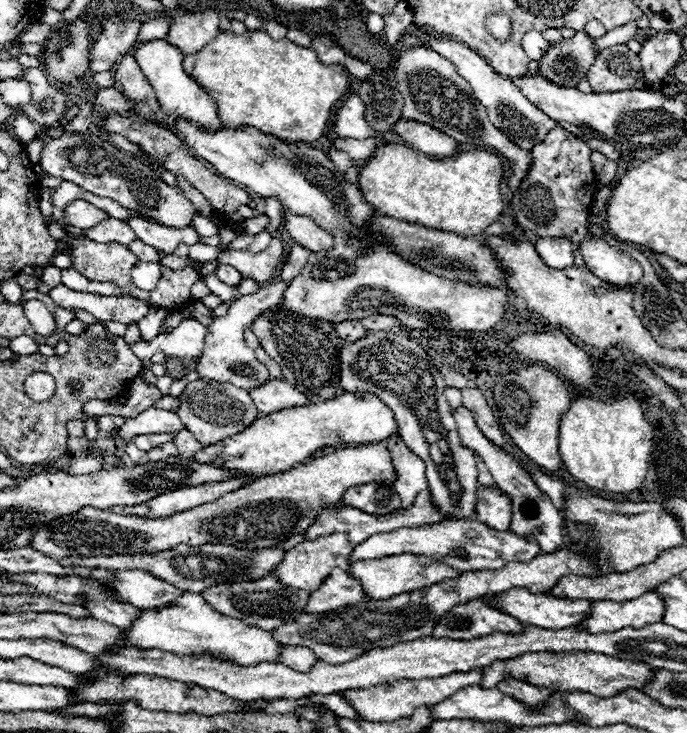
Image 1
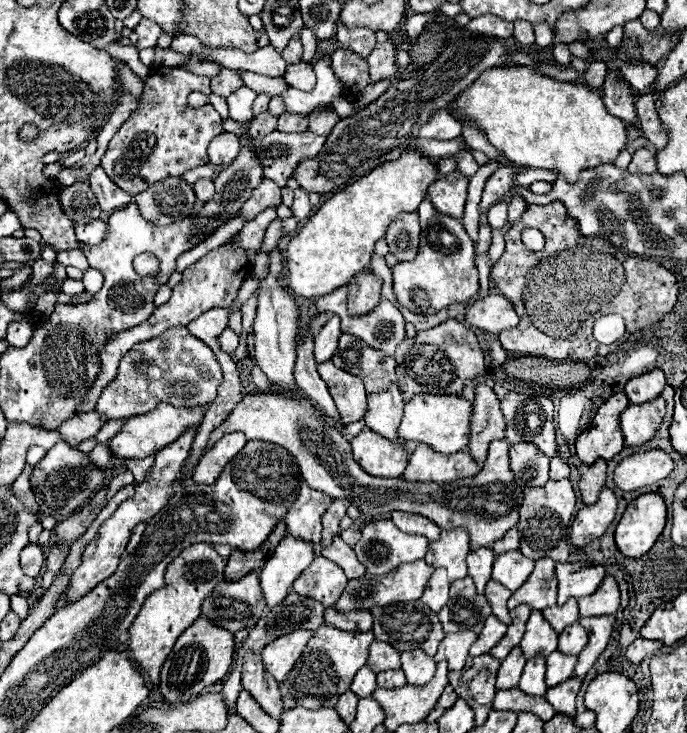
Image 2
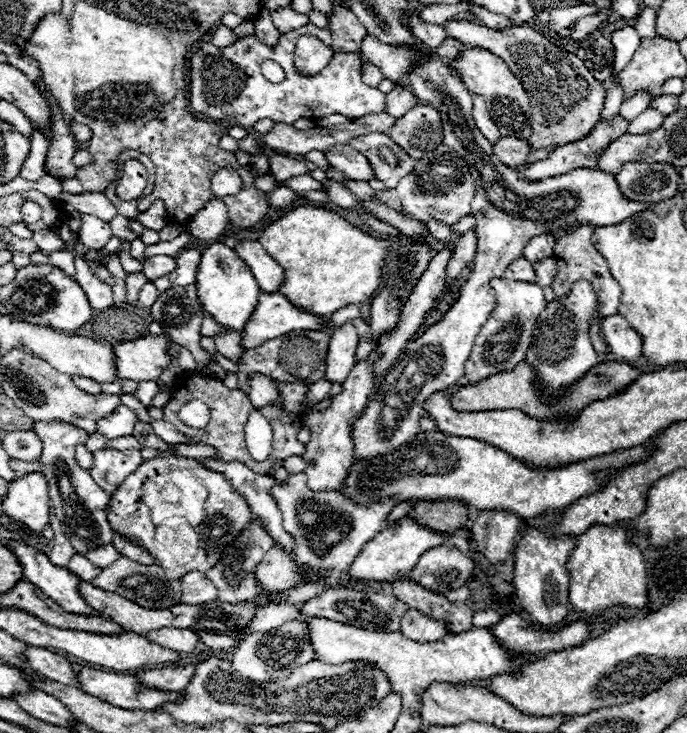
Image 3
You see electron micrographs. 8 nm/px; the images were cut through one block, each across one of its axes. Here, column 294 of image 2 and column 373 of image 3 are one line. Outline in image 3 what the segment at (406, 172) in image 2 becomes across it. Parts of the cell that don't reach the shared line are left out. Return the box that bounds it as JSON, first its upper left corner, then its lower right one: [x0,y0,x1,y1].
[258,206,390,316]

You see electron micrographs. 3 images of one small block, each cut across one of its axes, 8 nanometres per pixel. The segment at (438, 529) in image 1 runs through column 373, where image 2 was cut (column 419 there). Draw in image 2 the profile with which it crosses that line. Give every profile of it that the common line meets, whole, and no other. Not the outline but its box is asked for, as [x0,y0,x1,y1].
[354,520,428,574]

